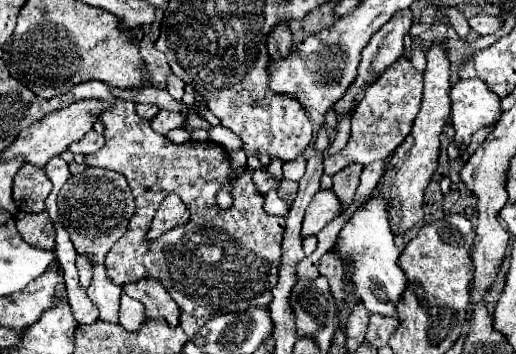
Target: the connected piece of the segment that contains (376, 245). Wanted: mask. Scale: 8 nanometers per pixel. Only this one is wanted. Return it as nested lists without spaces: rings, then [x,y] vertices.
[[[374,194],[358,212],[354,212],[354,216],[342,228],[334,248],[338,250],[344,262],[348,258],[354,260],[352,280],[356,284],[356,292],[364,308],[368,308],[368,312],[372,314],[398,318],[398,300],[402,300],[402,292],[408,286],[408,278],[404,276],[404,270],[398,266],[400,250],[396,248],[394,236],[390,232],[386,202],[380,196]]]

